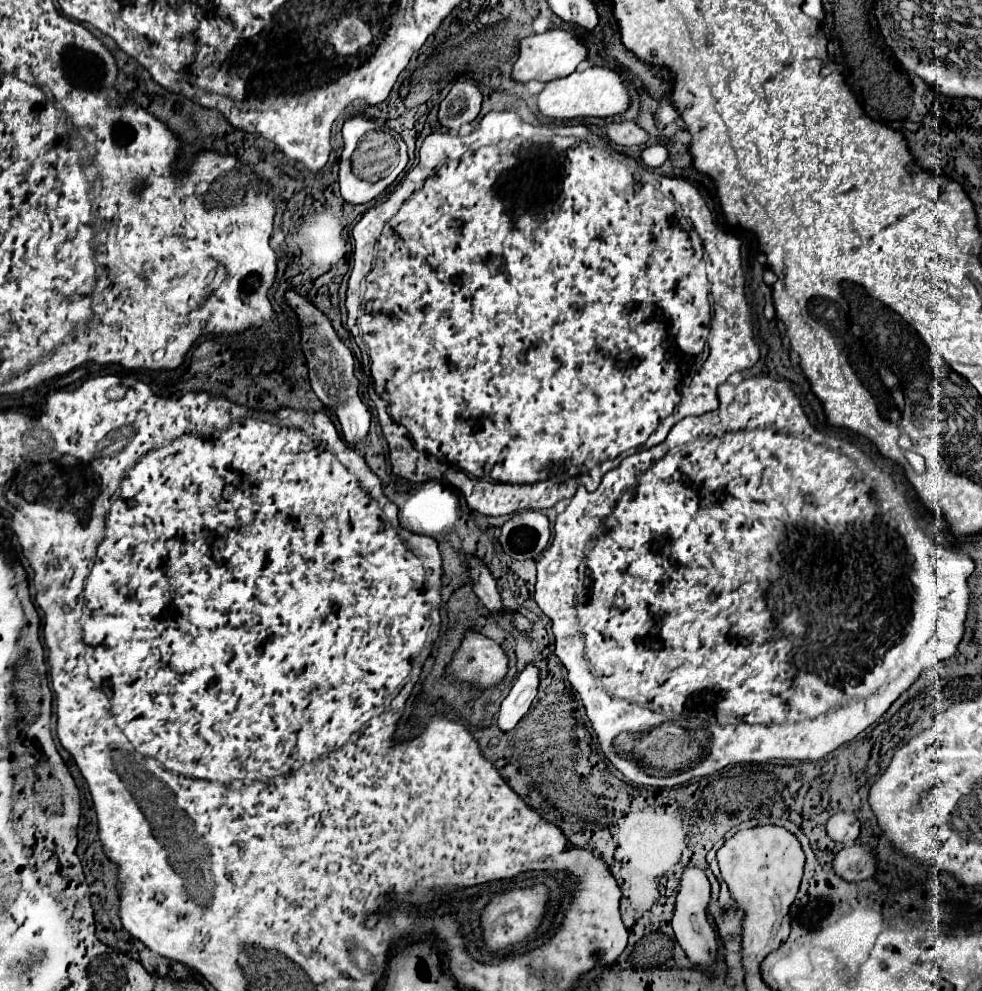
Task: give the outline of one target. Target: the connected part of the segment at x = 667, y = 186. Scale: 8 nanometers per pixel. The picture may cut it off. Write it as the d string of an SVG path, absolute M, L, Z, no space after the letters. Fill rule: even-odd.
M497 111L497 127L499 127L499 137L503 137L503 141L499 141L497 145L481 147L481 149L469 149L469 145L477 145L477 133L475 133L475 131L473 131L469 137L459 137L459 135L451 135L451 133L445 133L445 135L443 135L443 133L431 133L431 135L423 141L421 151L419 151L419 165L417 165L415 169L411 169L409 175L405 175L401 187L399 187L387 201L370 208L367 213L361 217L361 221L353 227L355 249L353 252L354 257L352 257L353 266L348 279L345 300L345 306L348 312L348 330L360 348L362 356L362 348L364 347L369 356L369 366L362 366L362 369L371 369L371 375L373 375L373 381L375 381L375 390L373 387L368 389L369 396L373 401L373 397L379 395L381 399L389 401L387 405L391 407L391 413L390 408L387 407L389 413L379 413L378 419L380 426L383 427L383 435L385 435L385 439L387 439L387 443L389 443L389 461L391 461L393 473L399 475L399 477L405 477L407 481L413 481L413 483L421 483L421 481L429 481L429 479L445 479L445 481L449 481L453 487L457 487L457 489L463 491L465 501L467 501L467 505L469 505L473 511L479 511L479 513L483 513L483 515L493 515L493 517L497 517L497 515L511 515L511 513L517 513L517 511L523 511L523 509L547 509L547 507L553 507L553 505L555 505L557 501L561 501L561 499L571 499L571 497L575 495L575 489L577 489L579 485L583 485L587 491L595 491L595 489L599 487L599 483L601 483L601 479L603 479L603 475L605 475L607 471L615 469L627 455L639 451L639 449L631 449L631 447L639 447L639 445L643 445L647 439L649 439L649 441L647 441L647 447L653 447L655 443L661 441L661 439L669 433L669 429L671 429L677 421L681 421L683 417L701 415L701 413L707 413L707 411L717 409L717 407L719 407L717 387L719 387L721 383L725 383L727 377L729 377L731 373L753 367L753 365L757 363L759 355L761 355L761 349L759 349L757 341L753 339L751 307L749 307L749 303L747 303L747 299L745 299L745 275L743 275L743 267L741 267L741 239L735 237L735 235L731 235L731 233L725 232L716 224L714 216L711 216L709 207L705 205L705 197L701 195L701 191L699 191L697 187L693 187L689 181L685 181L683 178L651 173L651 171L645 169L645 167L641 167L635 159L631 159L631 157L627 157L627 155L623 155L623 153L613 151L613 147L609 145L607 139L603 139L603 137L599 137L599 135L593 135L585 125L537 127L537 125L529 125L529 123L521 121L521 117L519 117L517 113L513 113L513 111ZM535 127L537 127L537 141L535 141L535 143L533 143L533 141L505 141L505 139L517 139L517 137L531 137L531 135L535 133L535 131L533 131ZM689 201L693 201L693 222L683 217L683 205L685 205L685 209L689 209ZM707 341L709 341L709 359L707 359L707 361L703 363L703 367L701 367L701 351L705 351L705 347L708 346ZM691 379L693 379L691 393L681 401L683 389L691 383ZM403 425L409 429L409 433L411 433L415 445L417 445L419 449L423 449L425 453L421 453L421 451L417 451L415 447L411 447L409 439L405 437L405 431L407 431L407 429L405 429ZM431 455L441 457L443 461L449 461L453 467L459 467L459 469L453 469L453 467L443 465L443 463L437 463L437 459L431 457ZM463 471L469 473L469 475L473 475L473 477L489 477L489 481L467 477Z

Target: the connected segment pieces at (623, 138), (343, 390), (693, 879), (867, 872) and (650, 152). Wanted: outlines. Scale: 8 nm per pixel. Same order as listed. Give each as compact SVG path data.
M621 121L621 123L611 123L607 127L607 135L611 141L615 141L617 145L643 145L649 141L649 133L645 133L637 123L631 121Z
M293 287L285 291L287 305L297 313L299 319L299 331L301 331L301 349L307 359L309 367L309 381L315 391L315 395L325 403L327 409L335 411L343 437L349 445L357 445L359 449L367 447L367 433L369 433L369 421L371 413L363 405L359 397L359 381L355 377L355 357L353 353L343 345L343 341L337 337L331 321L325 317L323 311L319 311L313 303L309 303L305 297L295 293Z
M687 867L683 871L683 877L681 877L681 885L679 885L677 901L675 901L675 913L673 913L673 919L671 919L675 939L679 941L679 945L687 953L687 957L697 967L703 967L707 971L713 969L715 955L717 955L717 935L715 935L713 927L707 921L709 893L711 893L711 885L709 885L709 879L707 879L705 871L699 869L699 867Z
M851 845L837 853L833 869L841 873L845 881L863 881L875 875L877 859L867 845Z
M653 145L653 147L647 147L643 153L643 163L651 169L659 169L663 167L667 161L669 161L669 149L665 145Z

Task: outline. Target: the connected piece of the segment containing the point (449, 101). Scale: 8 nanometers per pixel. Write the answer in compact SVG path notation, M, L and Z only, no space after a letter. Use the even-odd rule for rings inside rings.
M455 83L441 101L439 123L449 131L457 131L463 123L471 123L481 109L483 93L473 83Z

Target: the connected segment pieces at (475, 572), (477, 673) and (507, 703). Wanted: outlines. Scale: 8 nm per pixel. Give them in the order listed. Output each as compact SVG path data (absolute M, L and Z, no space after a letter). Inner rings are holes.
M469 557L469 571L473 577L473 591L477 593L477 597L481 599L481 603L493 611L493 613L501 613L505 615L505 609L501 605L501 597L499 597L499 589L495 585L495 579L491 577L489 569L475 557Z
M469 631L449 665L449 673L461 683L473 683L477 689L489 689L507 673L507 655L495 641Z
M527 665L525 671L517 677L511 693L501 703L499 729L509 731L519 723L519 719L529 711L529 705L535 699L537 687L539 687L539 669L535 665Z

